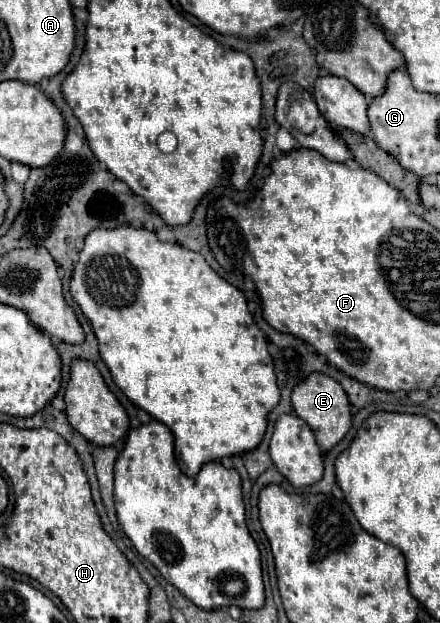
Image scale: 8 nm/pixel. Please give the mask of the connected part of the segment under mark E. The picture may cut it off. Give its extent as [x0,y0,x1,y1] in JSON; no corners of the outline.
[291,372,353,452]

